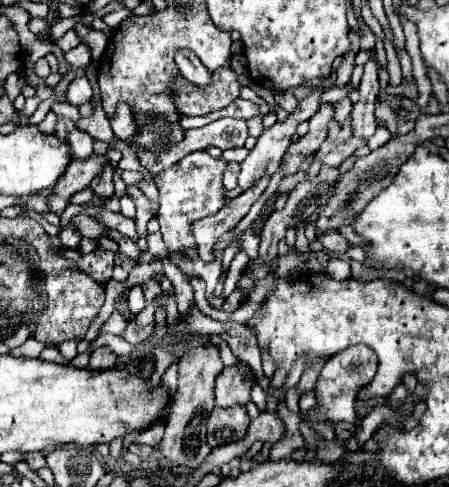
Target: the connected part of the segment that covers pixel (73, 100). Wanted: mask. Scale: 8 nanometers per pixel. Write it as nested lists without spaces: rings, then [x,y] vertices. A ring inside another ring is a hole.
[[[86,76],[74,78],[74,80],[70,82],[70,86],[68,86],[68,94],[66,94],[66,96],[68,96],[68,102],[70,102],[72,106],[80,106],[80,104],[84,104],[84,102],[90,102],[90,98],[92,98],[92,88],[90,88]]]

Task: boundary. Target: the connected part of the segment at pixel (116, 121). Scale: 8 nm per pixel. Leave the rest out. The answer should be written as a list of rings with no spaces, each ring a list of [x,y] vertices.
[[[118,104],[114,116],[110,118],[112,130],[120,140],[128,140],[136,130],[134,130],[134,118],[132,118],[132,110],[126,104]]]

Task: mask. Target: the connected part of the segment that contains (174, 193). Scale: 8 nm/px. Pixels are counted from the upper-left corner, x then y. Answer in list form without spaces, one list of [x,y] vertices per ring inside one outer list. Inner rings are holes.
[[[200,150],[184,156],[180,162],[158,174],[156,186],[160,190],[160,208],[156,218],[160,222],[160,232],[164,236],[168,250],[196,246],[194,238],[190,238],[190,226],[194,220],[210,216],[222,208],[224,204],[222,168],[226,166],[228,162],[224,158],[212,158],[206,150]]]

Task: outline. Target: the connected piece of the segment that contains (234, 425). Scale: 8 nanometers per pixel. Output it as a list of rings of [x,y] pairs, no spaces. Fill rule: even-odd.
[[[242,404],[230,408],[214,408],[208,418],[208,444],[220,446],[238,442],[246,436],[250,424],[250,416]]]

